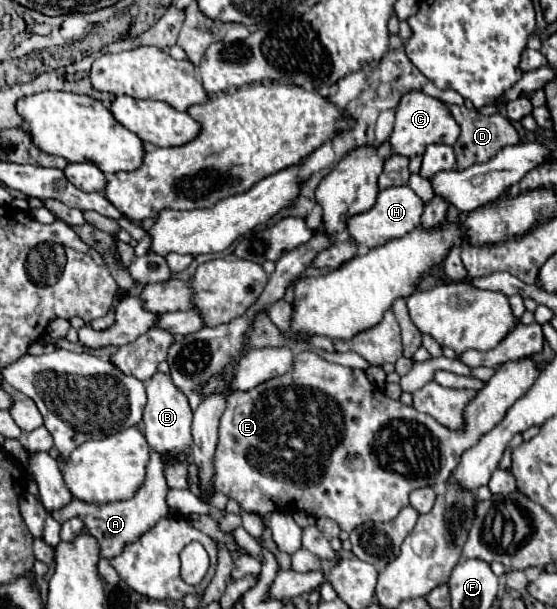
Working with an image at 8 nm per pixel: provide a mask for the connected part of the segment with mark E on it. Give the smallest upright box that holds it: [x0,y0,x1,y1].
[215,350,539,532]

